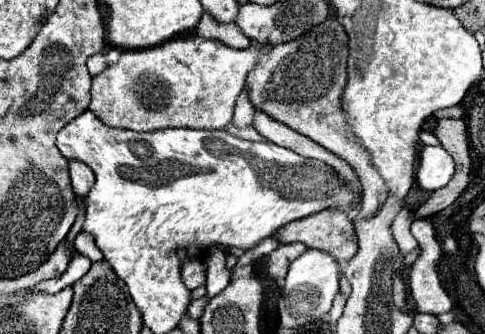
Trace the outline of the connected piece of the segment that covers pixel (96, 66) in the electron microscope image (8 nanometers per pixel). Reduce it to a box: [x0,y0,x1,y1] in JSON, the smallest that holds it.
[87,53,107,77]

